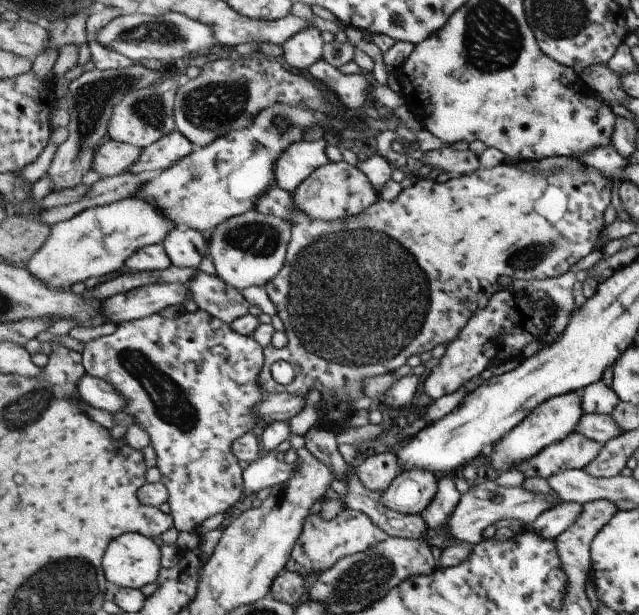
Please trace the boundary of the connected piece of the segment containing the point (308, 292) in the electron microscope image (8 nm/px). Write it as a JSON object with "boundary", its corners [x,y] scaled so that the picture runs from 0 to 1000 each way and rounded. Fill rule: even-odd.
{"boundary":[[[787,262],[773,273],[751,273],[746,278],[728,280],[720,285],[709,285],[695,299],[684,299],[676,288],[648,293],[646,302],[632,307],[628,317],[615,327],[595,324],[565,350],[546,351],[540,356],[521,359],[490,358],[484,348],[468,341],[462,335],[459,315],[446,311],[432,301],[418,317],[413,317],[401,337],[408,346],[429,350],[449,358],[457,369],[457,390],[454,405],[448,415],[448,431],[437,442],[429,457],[415,465],[419,485],[430,498],[435,514],[444,527],[446,541],[451,548],[451,563],[443,567],[429,566],[426,561],[415,567],[416,593],[407,611],[407,626],[415,639],[460,639],[477,646],[487,631],[502,639],[507,663],[496,683],[496,693],[515,694],[524,704],[546,694],[546,675],[556,667],[546,659],[546,650],[556,650],[571,642],[570,623],[577,613],[590,613],[613,607],[631,595],[640,579],[657,577],[664,572],[678,569],[689,559],[703,563],[715,550],[720,550],[723,538],[750,504],[765,496],[773,480],[784,473],[781,452],[795,449],[800,454],[853,455],[869,452],[894,439],[906,423],[922,416],[930,410],[931,397],[937,384],[947,374],[947,341],[958,333],[958,319],[964,312],[967,301],[941,278],[930,272],[922,272],[920,278],[905,278],[903,281],[872,281],[859,278],[825,278],[811,268],[800,268]],[[433,585],[452,589],[463,603],[462,615],[448,628],[440,628],[423,611],[421,595],[430,592]]]}

